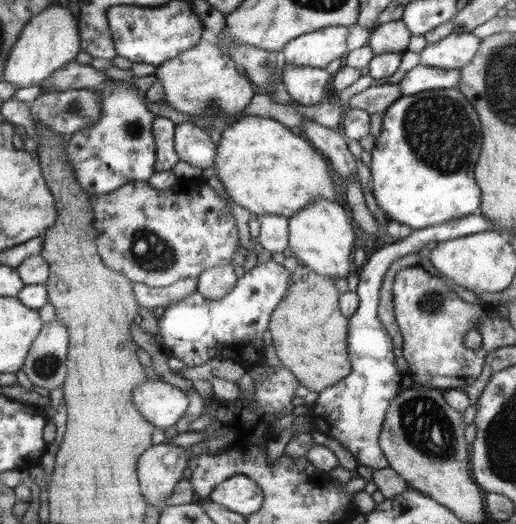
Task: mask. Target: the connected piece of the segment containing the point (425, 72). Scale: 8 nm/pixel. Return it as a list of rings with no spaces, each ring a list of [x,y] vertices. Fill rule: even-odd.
[[[419,64],[399,82],[400,98],[402,96],[412,96],[424,90],[434,90],[439,88],[457,88],[460,82],[459,69],[441,69],[428,65]]]

